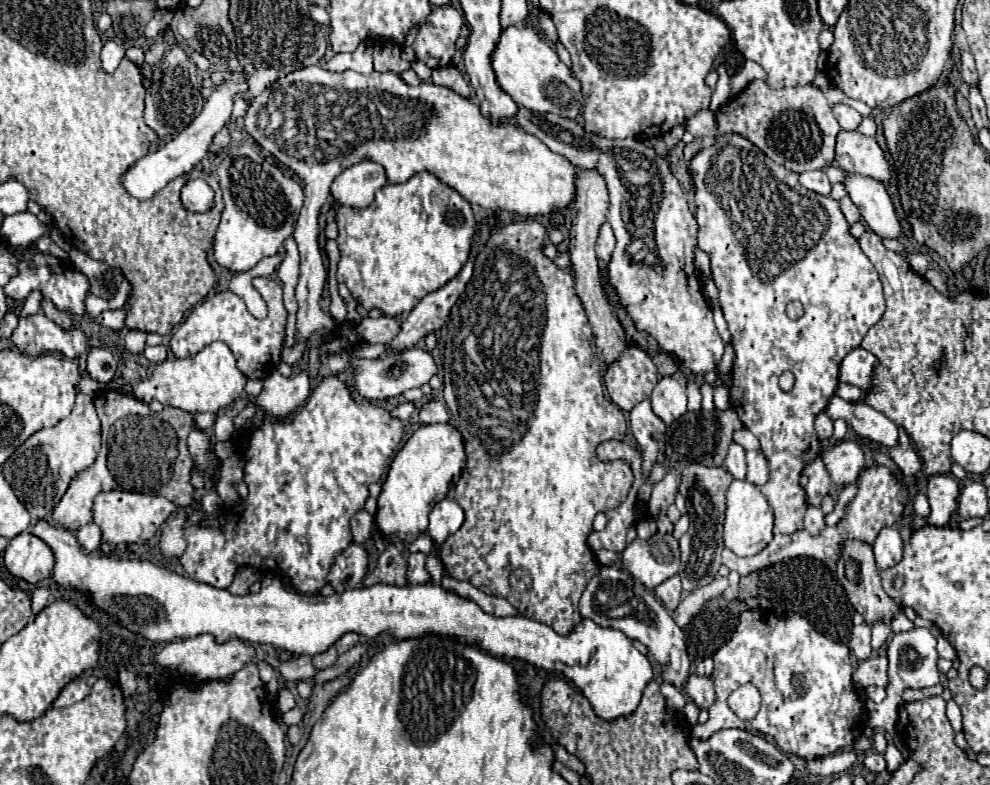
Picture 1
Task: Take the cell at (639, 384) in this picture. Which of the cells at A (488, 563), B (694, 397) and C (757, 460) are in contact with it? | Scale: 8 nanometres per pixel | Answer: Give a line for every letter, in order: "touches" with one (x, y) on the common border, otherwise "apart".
A: touches (608, 396)
B: apart
C: apart

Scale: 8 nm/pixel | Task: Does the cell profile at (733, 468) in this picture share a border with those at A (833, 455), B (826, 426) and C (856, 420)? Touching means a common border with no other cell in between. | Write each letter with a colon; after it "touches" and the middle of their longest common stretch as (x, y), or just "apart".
A: apart
B: apart
C: apart

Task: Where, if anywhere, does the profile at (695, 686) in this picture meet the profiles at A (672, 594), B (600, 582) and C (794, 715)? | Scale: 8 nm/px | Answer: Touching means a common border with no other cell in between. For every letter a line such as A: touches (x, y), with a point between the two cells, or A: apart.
A: apart
B: touches (687, 679)
C: touches (714, 692)

